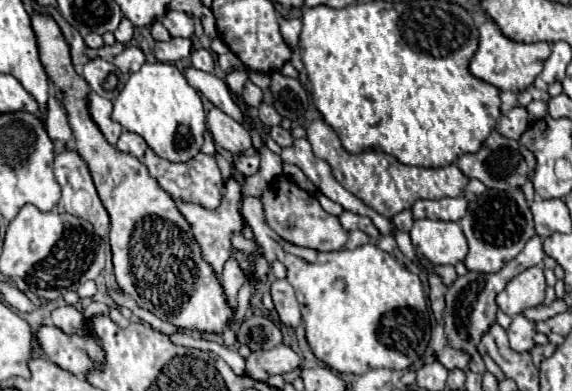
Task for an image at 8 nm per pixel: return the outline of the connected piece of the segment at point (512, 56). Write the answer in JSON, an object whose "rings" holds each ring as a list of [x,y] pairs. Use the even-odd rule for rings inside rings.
{"rings":[[[487,18],[485,24],[479,28],[479,48],[469,64],[469,70],[473,76],[497,86],[499,90],[525,90],[527,86],[533,84],[533,80],[541,74],[545,60],[551,54],[551,46],[547,42],[533,42],[533,44],[523,44],[515,42],[507,36],[501,34],[499,26]]]}

